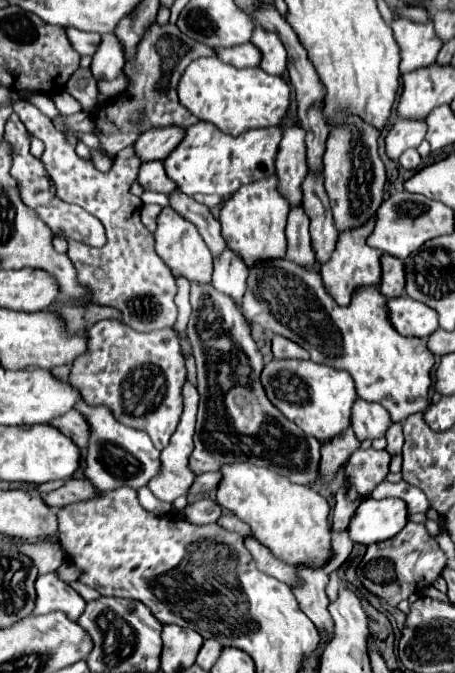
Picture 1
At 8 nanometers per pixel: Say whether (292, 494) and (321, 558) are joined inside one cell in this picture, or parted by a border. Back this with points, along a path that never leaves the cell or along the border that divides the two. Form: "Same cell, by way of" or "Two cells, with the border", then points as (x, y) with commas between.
Same cell, by way of (306, 529)

